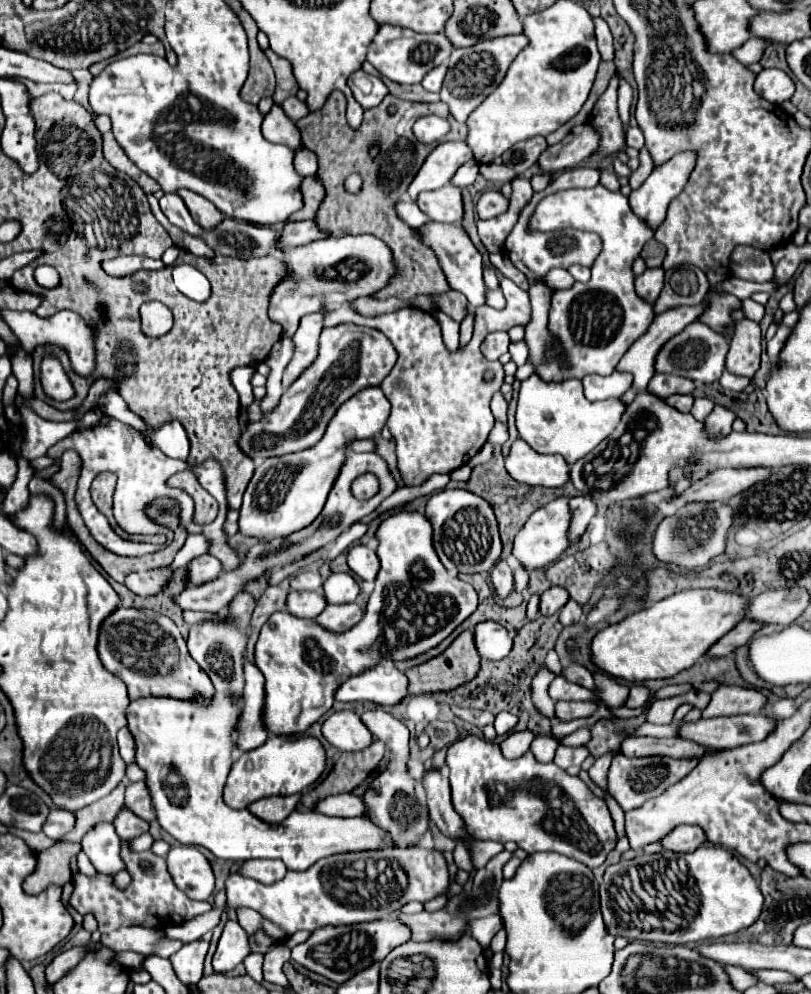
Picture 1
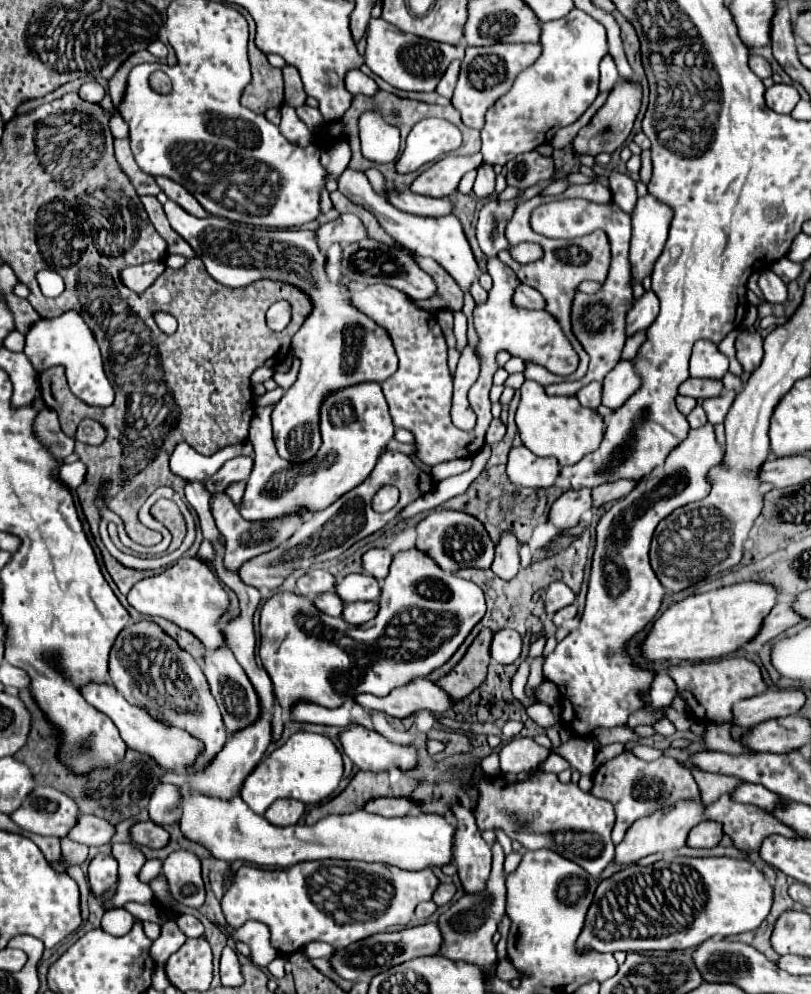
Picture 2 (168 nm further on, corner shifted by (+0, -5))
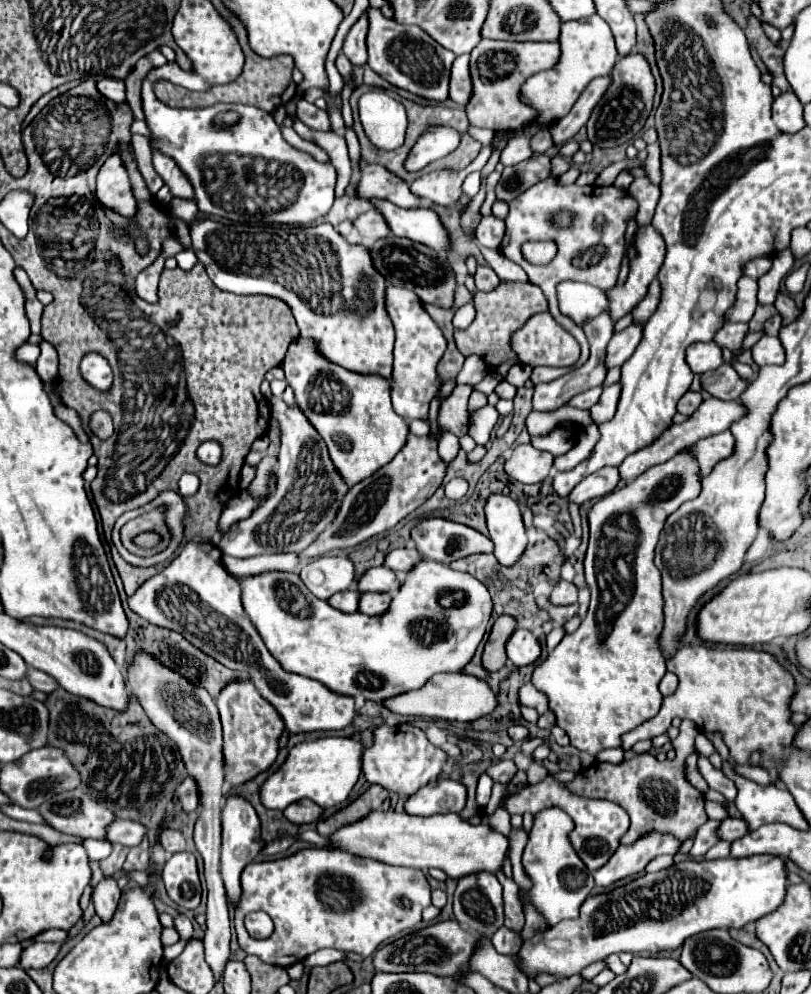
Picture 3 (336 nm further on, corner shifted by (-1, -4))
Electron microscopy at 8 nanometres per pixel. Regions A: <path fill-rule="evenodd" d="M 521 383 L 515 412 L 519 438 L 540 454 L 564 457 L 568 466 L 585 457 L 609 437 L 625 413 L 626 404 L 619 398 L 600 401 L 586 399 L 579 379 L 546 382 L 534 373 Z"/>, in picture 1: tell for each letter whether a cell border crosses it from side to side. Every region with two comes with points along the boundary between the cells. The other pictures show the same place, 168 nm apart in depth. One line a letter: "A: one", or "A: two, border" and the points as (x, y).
A: one

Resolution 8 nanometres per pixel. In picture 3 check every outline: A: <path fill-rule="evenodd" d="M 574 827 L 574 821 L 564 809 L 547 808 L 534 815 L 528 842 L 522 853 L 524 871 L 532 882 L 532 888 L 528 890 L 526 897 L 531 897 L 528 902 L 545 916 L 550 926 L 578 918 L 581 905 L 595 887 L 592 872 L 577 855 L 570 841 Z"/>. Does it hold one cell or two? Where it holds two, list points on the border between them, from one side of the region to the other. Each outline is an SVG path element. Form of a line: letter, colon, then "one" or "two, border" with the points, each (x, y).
A: one

